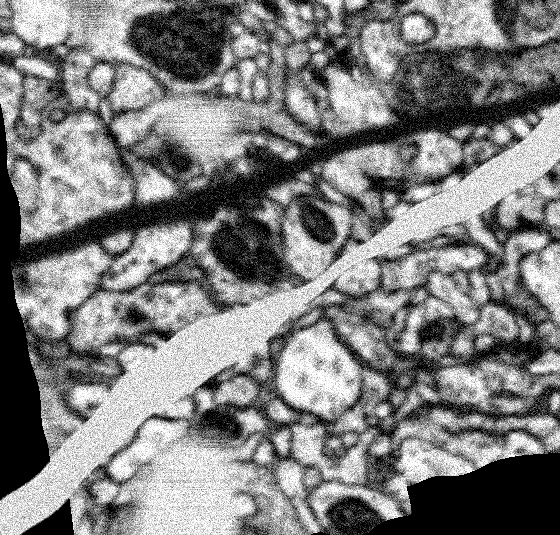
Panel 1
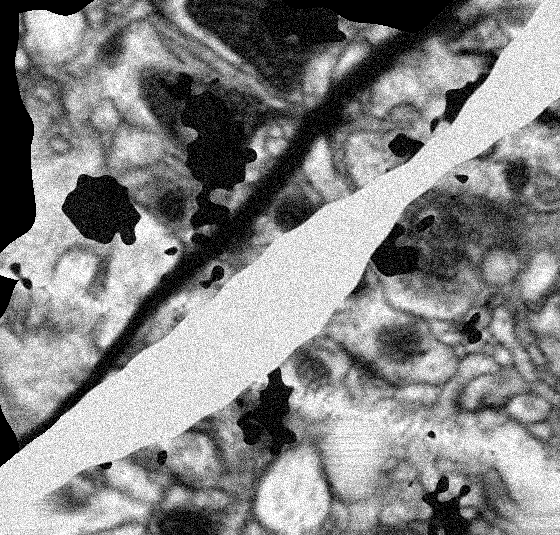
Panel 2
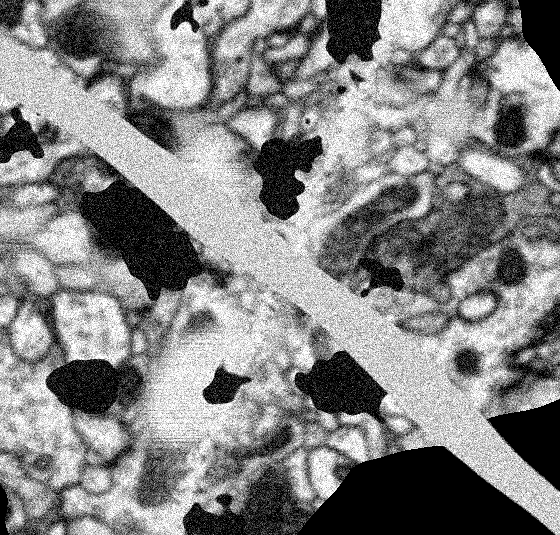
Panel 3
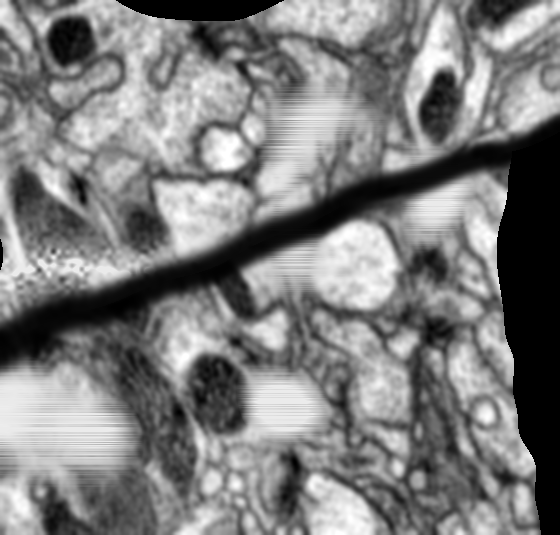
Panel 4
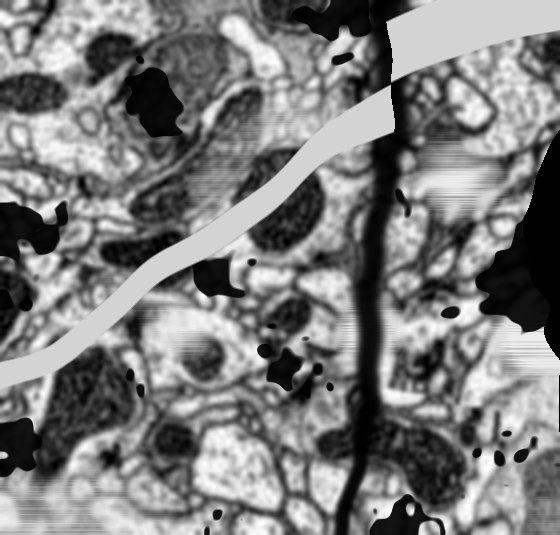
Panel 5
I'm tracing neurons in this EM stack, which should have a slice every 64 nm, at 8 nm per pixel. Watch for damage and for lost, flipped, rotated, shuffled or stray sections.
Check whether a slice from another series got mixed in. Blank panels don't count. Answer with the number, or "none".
none

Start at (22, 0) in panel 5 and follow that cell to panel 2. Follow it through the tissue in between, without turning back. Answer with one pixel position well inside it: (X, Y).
(500, 39)

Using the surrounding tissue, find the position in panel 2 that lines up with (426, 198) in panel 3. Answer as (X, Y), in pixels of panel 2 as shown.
(475, 276)

